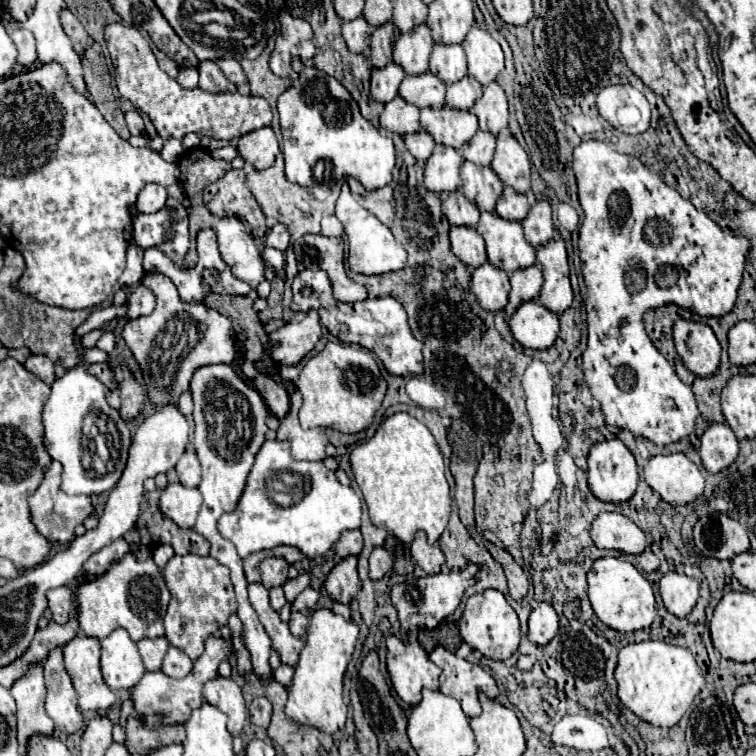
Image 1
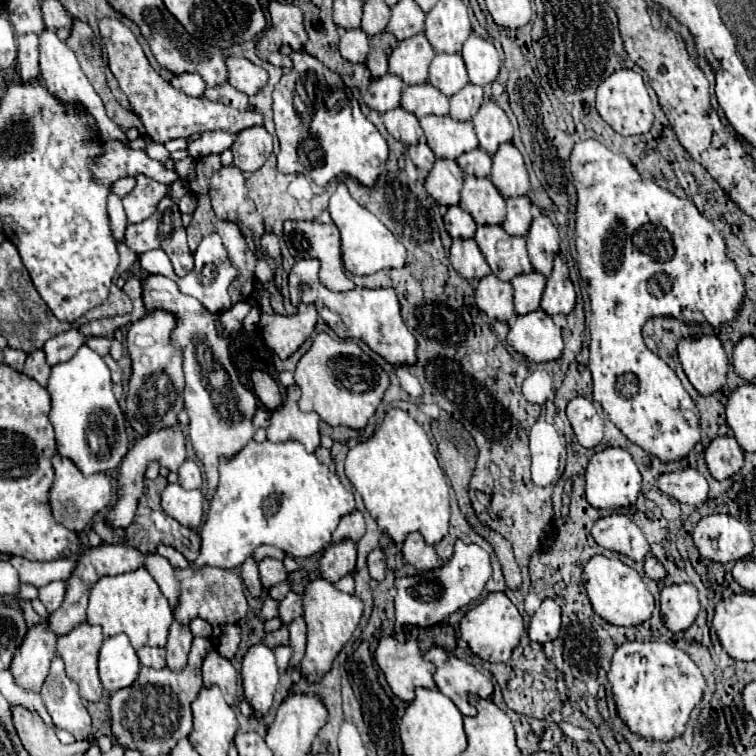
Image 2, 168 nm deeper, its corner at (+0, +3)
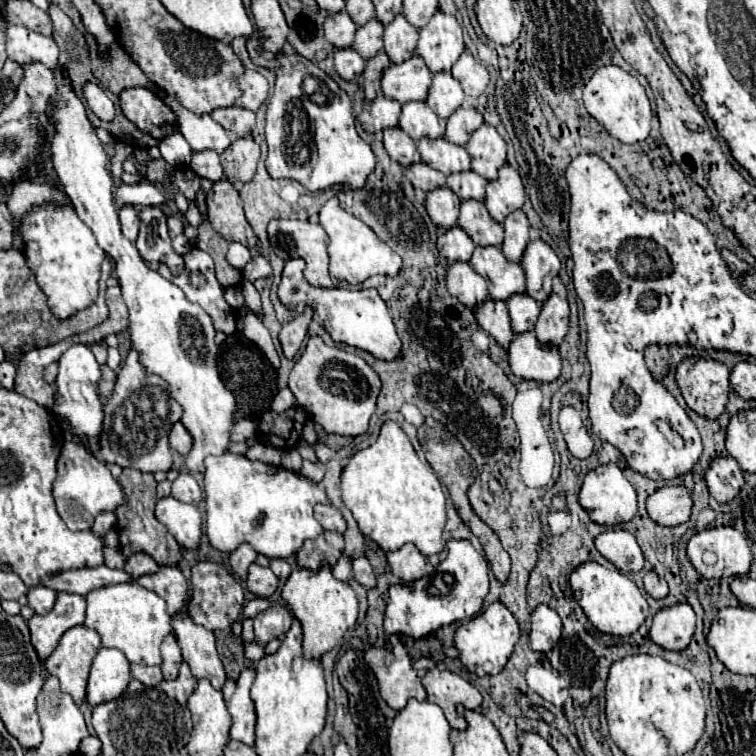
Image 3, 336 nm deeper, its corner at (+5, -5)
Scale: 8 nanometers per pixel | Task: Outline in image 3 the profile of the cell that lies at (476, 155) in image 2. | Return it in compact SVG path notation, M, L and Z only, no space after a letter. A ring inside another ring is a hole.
M467 170L467 172L457 172L447 176L447 184L449 190L453 190L459 200L483 200L485 198L485 186L487 180L483 180L481 176L475 176L475 172Z

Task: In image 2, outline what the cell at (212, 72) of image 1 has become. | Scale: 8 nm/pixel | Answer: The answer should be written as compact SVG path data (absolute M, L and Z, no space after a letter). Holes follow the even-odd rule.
M222 82L218 86L212 86L212 88L206 88L204 96L208 100L216 100L216 102L222 102L222 104L228 104L232 108L250 108L250 102L248 102L248 96L236 88L232 88L228 82Z

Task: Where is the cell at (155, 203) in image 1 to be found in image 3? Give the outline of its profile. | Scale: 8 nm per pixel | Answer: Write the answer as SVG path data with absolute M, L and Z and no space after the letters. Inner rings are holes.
M123 206L119 210L119 222L121 222L121 232L127 240L135 242L137 240L137 232L139 232L139 216L137 210L133 206Z

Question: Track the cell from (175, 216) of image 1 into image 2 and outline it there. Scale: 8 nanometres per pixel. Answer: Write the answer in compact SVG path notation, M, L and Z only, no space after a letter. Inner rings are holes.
M168 196L162 198L162 202L158 204L156 212L150 218L146 218L146 220L142 220L138 224L128 224L126 234L124 234L124 242L136 254L144 254L144 252L156 250L156 248L164 250L168 254L168 258L170 258L170 262L174 266L174 272L178 276L186 276L194 268L194 258L192 258L192 254L188 250L188 244L186 244L186 228L184 228L182 220L180 220L180 210Z

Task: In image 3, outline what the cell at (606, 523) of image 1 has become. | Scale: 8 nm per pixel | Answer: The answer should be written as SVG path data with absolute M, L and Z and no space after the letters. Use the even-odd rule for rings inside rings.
M607 530L595 538L597 550L619 570L639 572L643 568L643 552L633 534L625 530Z

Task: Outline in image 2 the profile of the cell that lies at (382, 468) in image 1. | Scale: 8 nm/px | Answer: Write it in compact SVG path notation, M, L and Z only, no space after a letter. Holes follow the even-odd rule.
M400 408L386 412L384 422L374 436L356 444L348 452L346 476L362 496L370 516L396 544L402 544L410 532L420 532L432 546L446 536L450 520L450 492L446 476L436 462L436 452L426 430L408 412Z

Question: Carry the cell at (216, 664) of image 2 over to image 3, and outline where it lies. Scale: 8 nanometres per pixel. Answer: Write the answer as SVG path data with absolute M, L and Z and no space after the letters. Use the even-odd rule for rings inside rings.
M187 612L171 616L173 634L195 678L207 678L215 688L223 688L225 670L215 650L215 636L211 630L195 624Z

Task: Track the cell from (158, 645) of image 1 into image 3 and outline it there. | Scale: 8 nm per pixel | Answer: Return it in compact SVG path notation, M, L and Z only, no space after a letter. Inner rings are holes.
M131 664L131 674L135 680L143 682L145 686L155 686L163 680L161 668L157 666L141 666L141 664Z

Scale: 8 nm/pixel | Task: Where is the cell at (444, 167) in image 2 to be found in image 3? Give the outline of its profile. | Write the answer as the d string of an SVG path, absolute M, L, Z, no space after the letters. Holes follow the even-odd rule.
M443 186L443 188L437 188L435 192L427 194L425 208L435 226L449 230L449 228L457 226L459 204L461 204L461 200L447 186Z

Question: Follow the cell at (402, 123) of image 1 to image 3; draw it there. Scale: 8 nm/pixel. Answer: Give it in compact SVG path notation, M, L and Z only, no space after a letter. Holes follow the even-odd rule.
M401 128L383 130L383 144L385 144L385 150L389 152L391 160L399 162L403 168L421 162L417 142L411 140L411 136L407 136Z

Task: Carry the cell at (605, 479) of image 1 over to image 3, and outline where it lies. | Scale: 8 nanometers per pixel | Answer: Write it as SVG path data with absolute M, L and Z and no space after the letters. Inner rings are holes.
M603 464L585 476L579 492L579 504L585 508L585 512L595 524L615 526L621 522L629 522L635 516L637 494L635 494L635 488L627 482L623 472L615 464Z

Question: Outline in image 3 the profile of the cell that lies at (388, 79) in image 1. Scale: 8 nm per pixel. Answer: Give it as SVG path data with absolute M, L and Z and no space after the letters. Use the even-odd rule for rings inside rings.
M377 96L373 102L367 102L363 106L363 112L359 114L359 122L363 130L369 134L375 134L385 128L393 128L399 124L401 104L397 100L389 100L385 96Z

